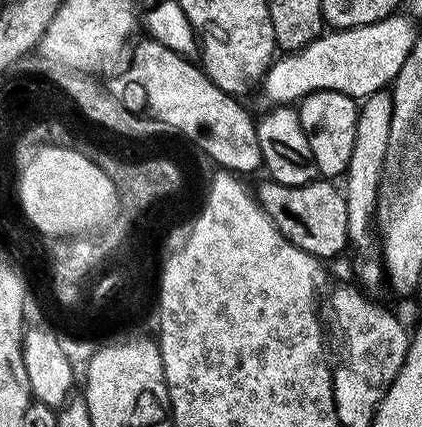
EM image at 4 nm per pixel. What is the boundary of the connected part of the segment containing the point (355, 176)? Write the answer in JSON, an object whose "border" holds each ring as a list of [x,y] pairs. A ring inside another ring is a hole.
{"border":[[[391,92],[372,93],[359,102],[354,155],[350,155],[348,171],[342,181],[342,192],[348,204],[348,240],[351,248],[356,248],[356,277],[365,290],[376,289],[380,284],[383,286],[386,281],[382,257],[378,252],[377,242],[376,245],[372,242],[372,233],[374,237],[376,200],[380,194],[380,177],[384,173],[391,118]]]}

